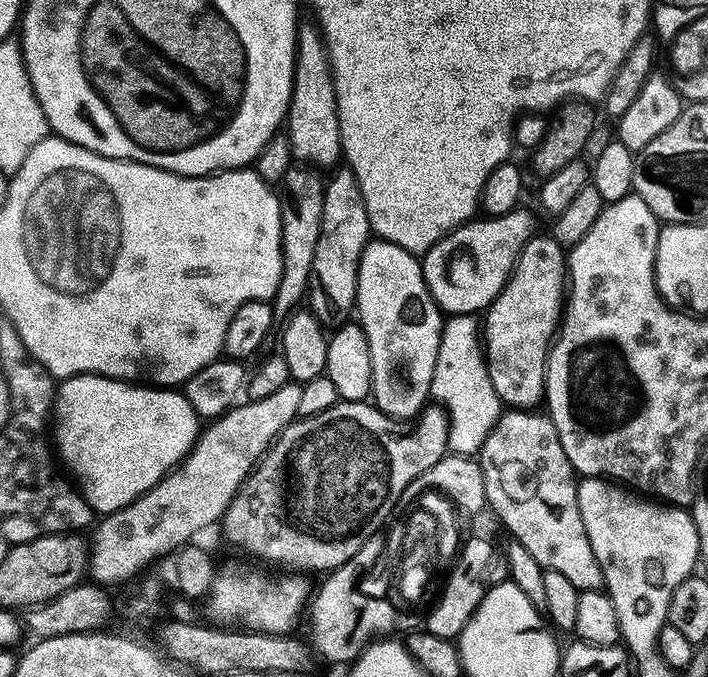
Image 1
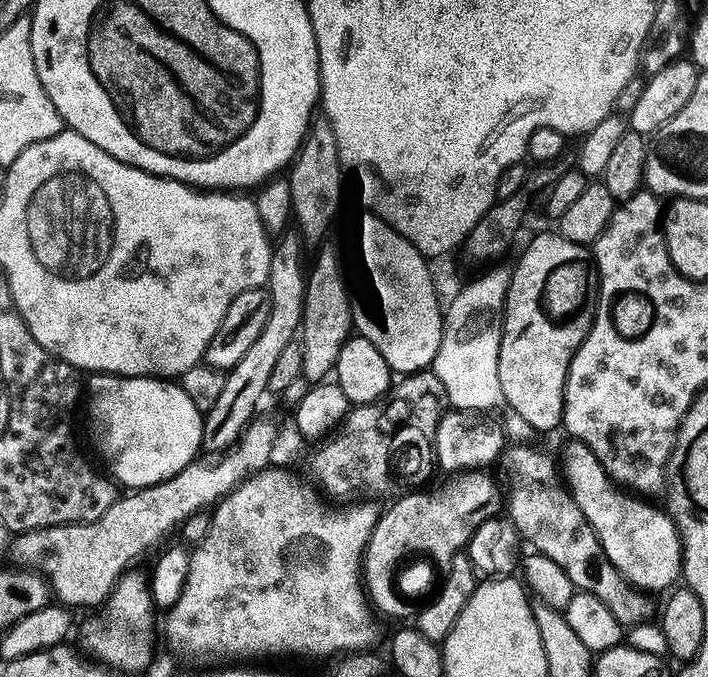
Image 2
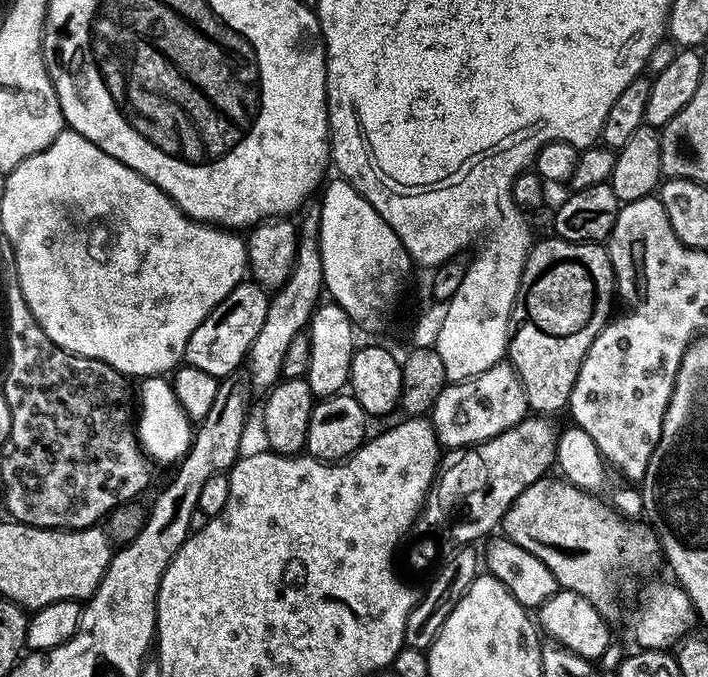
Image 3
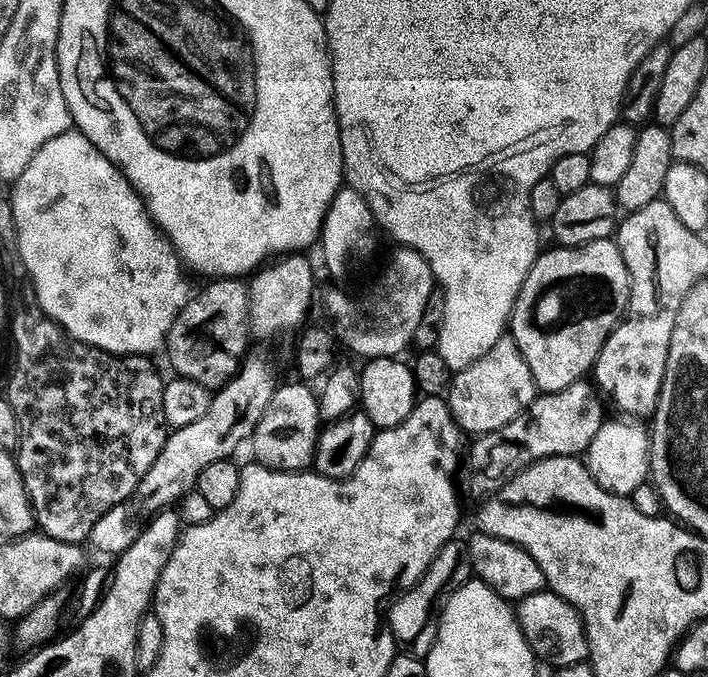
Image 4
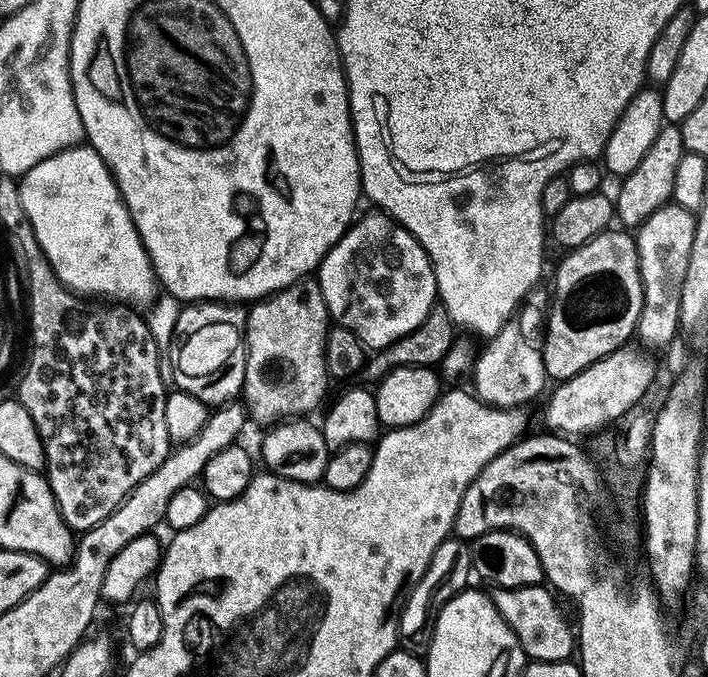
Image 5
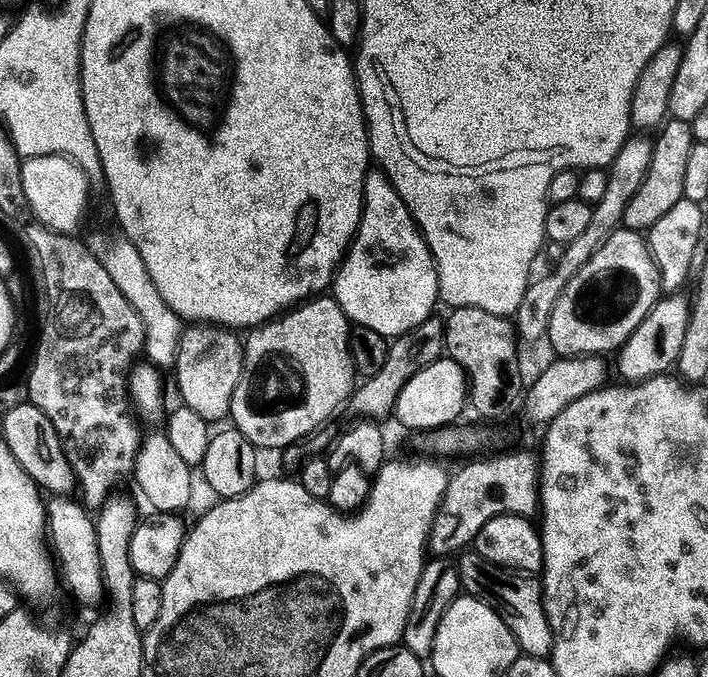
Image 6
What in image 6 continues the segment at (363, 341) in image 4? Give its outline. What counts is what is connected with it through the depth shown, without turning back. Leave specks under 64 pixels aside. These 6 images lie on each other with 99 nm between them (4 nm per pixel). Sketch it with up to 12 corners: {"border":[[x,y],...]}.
{"border":[[383,171],[336,272],[355,327],[415,331],[441,303],[434,254]]}

